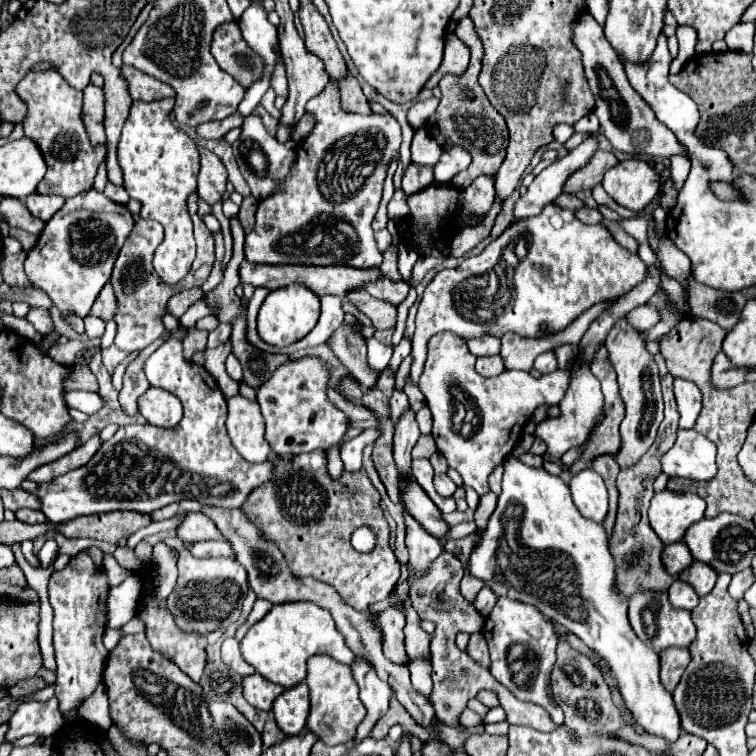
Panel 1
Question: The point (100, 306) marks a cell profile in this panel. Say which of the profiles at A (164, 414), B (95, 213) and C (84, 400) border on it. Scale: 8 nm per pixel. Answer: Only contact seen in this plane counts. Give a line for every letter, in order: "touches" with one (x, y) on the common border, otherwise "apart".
A: apart
B: touches (96, 297)
C: apart

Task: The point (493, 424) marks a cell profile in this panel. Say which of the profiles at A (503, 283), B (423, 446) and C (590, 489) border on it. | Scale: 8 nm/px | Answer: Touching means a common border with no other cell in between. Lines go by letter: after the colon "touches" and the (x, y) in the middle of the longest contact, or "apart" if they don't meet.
A: touches (427, 346)
B: touches (434, 441)
C: apart

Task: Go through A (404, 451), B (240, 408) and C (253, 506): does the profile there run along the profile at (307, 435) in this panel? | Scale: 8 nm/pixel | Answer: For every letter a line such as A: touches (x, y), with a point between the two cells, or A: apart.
A: apart
B: touches (265, 428)
C: touches (310, 451)

